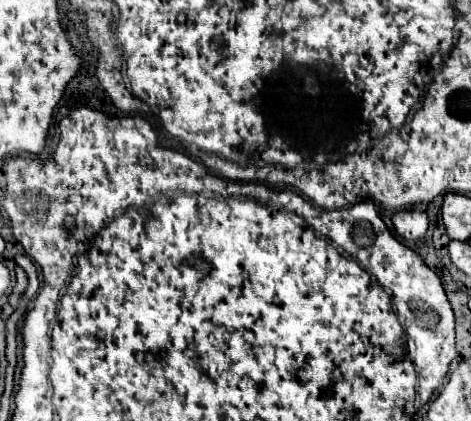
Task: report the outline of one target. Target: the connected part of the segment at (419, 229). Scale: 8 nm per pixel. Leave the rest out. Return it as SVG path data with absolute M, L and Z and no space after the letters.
M420 210L398 212L392 218L392 222L394 222L394 228L396 228L398 236L408 240L408 242L420 240L428 230L428 216L426 216L426 212L420 212Z

